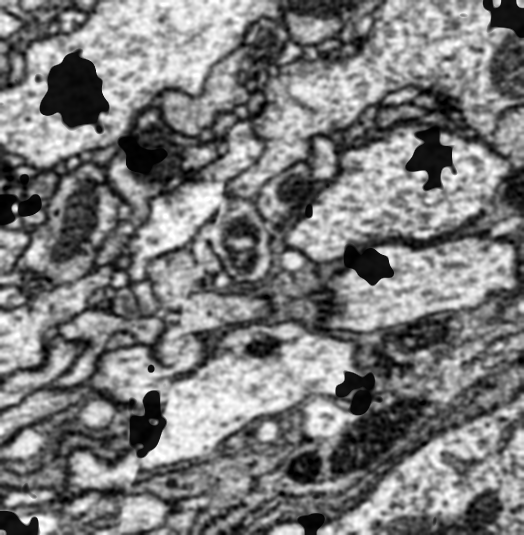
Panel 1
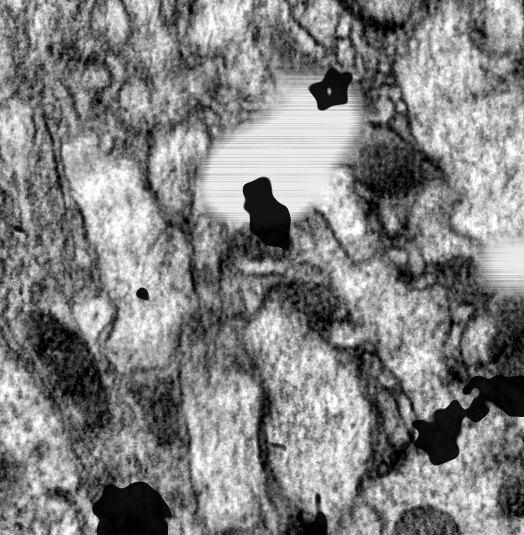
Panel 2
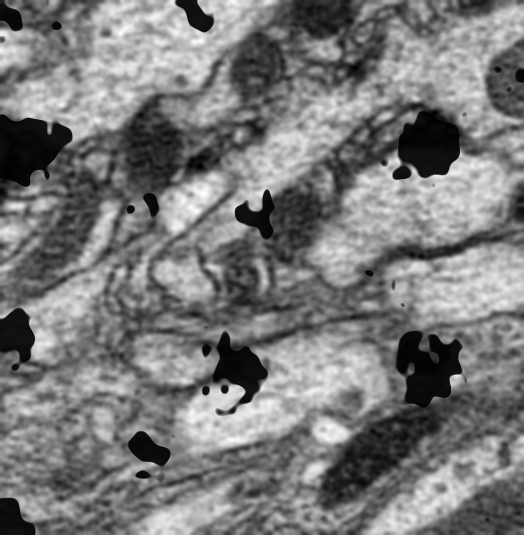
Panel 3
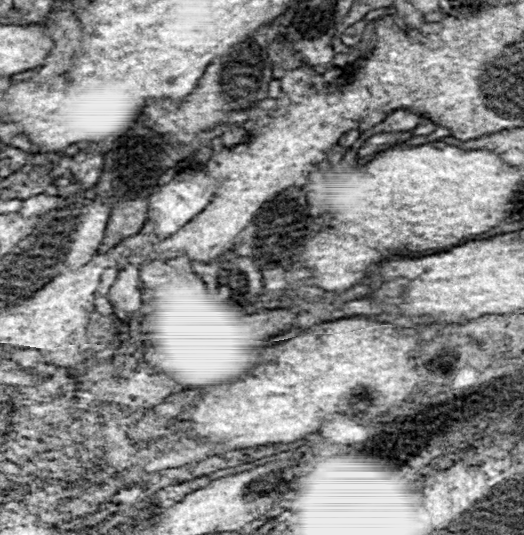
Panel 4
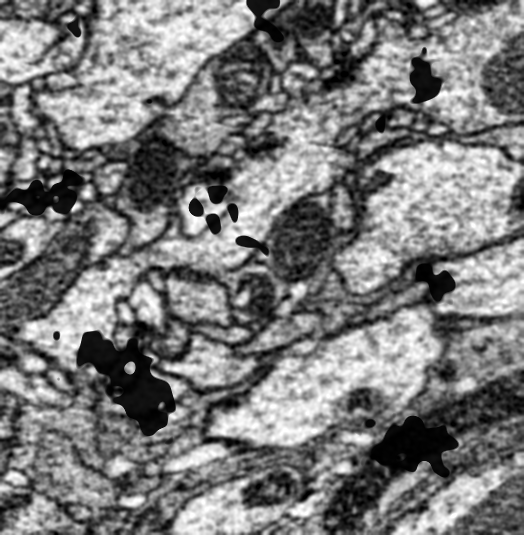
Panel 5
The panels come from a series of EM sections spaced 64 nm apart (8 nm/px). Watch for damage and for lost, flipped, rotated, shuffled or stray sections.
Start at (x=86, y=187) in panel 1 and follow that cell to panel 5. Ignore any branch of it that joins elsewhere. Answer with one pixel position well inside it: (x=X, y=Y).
(x=90, y=237)

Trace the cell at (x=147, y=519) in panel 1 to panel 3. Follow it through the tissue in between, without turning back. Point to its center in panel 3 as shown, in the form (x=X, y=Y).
(x=176, y=521)

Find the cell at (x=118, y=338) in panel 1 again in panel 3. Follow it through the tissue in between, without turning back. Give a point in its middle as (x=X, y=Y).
(x=117, y=339)

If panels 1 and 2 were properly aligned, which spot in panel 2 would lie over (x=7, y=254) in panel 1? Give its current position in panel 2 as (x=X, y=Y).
(x=310, y=20)

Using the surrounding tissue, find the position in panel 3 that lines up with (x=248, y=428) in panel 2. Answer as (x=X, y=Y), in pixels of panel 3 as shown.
(x=423, y=268)

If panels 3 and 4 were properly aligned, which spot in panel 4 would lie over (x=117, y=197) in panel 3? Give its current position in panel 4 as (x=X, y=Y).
(x=106, y=198)

